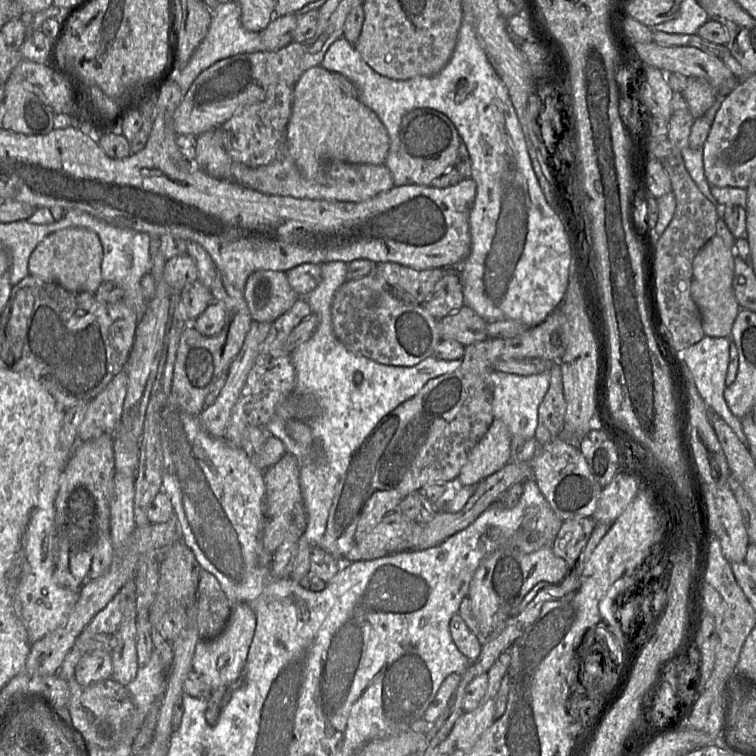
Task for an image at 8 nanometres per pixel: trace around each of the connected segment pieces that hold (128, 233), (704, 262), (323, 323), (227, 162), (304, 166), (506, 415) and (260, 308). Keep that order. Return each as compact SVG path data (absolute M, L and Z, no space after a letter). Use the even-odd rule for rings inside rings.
M38 207L27 221L33 225L46 225L58 222L58 229L80 227L93 231L98 236L103 249L101 262L102 280L114 282L120 286L123 291L122 300L134 310L140 321L149 300L149 297L141 286L141 279L144 275L149 274L152 268L152 256L150 252L152 238L148 234L113 226L79 210L65 211L63 217L59 221L56 221L48 208Z
M716 234L698 251L692 263L691 296L697 305L704 334L710 337L730 337L733 323L741 309L735 299L732 282L734 277L734 249L728 247Z
M330 261L321 264L321 267L320 283L305 297L318 317L318 326L312 336L292 352L296 386L265 427L267 433L281 440L286 452L298 460L300 487L307 512L303 538L312 546L317 546L325 533L331 501L338 492L344 469L380 419L415 396L430 379L455 371L462 362L440 360L431 355L411 367L393 366L349 351L334 335L331 317L334 294L347 280L347 263ZM304 394L313 395L320 408L319 415L306 422L316 442L316 449L295 442L285 427L289 419L295 418L297 400Z
M220 130L204 132L195 138L195 164L208 175L229 179L233 160L220 141Z
M321 65L305 71L294 86L292 112L285 133L285 147L301 175L311 179L329 161L383 165L390 146L387 130L378 116L357 97L350 97L334 81L332 72Z
M495 370L490 372L493 417L501 420L512 436L521 436L525 441L534 438L538 423L538 408L549 388L549 378L549 371L529 376Z
M258 270L251 273L243 292L250 316L256 322L272 323L299 298L288 283L286 273L276 270Z

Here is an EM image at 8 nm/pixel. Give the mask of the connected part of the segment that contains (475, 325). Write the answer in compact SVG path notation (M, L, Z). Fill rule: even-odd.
M467 306L439 321L441 339L455 340L466 347L488 338L487 322Z

